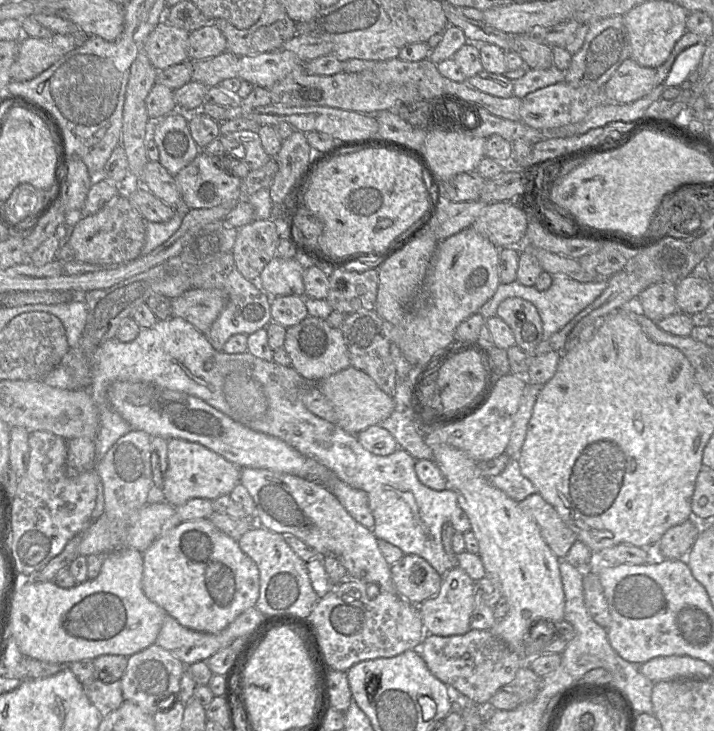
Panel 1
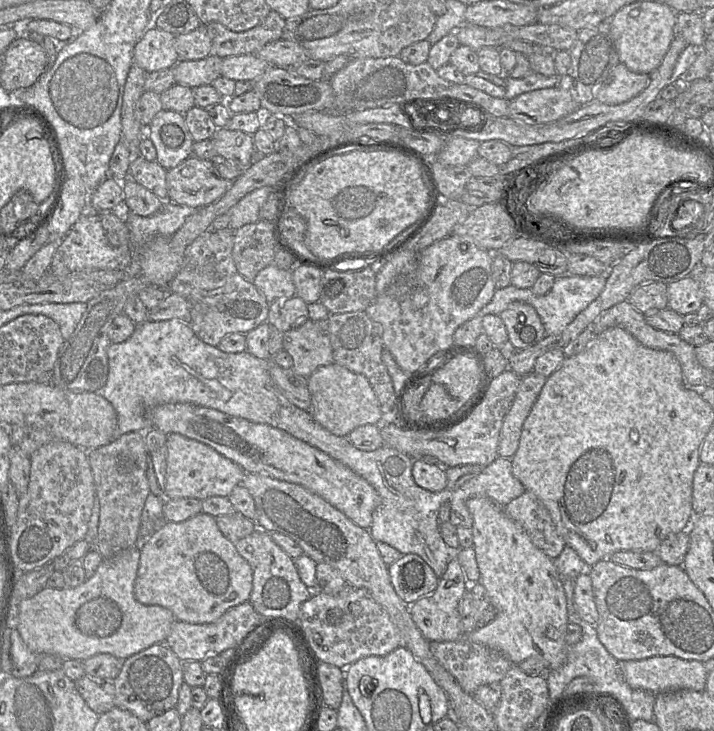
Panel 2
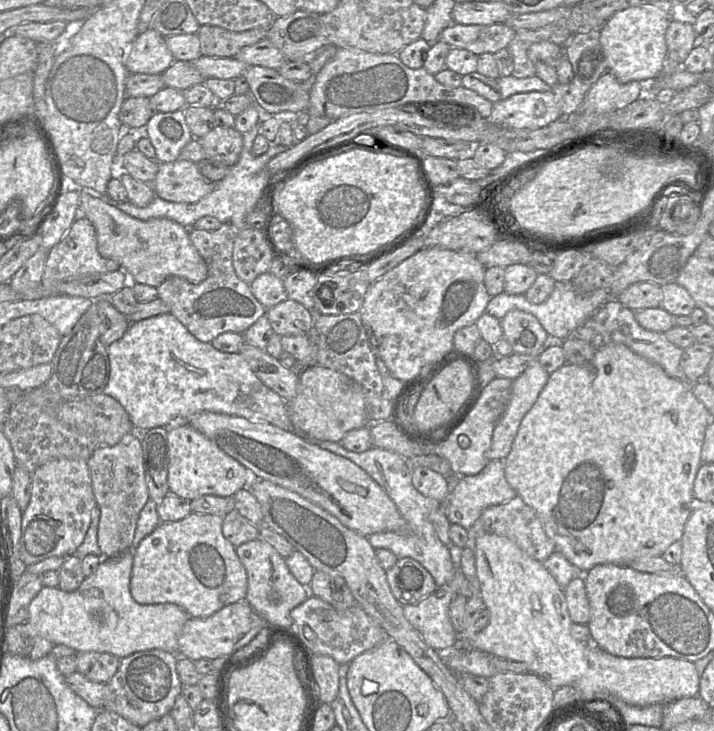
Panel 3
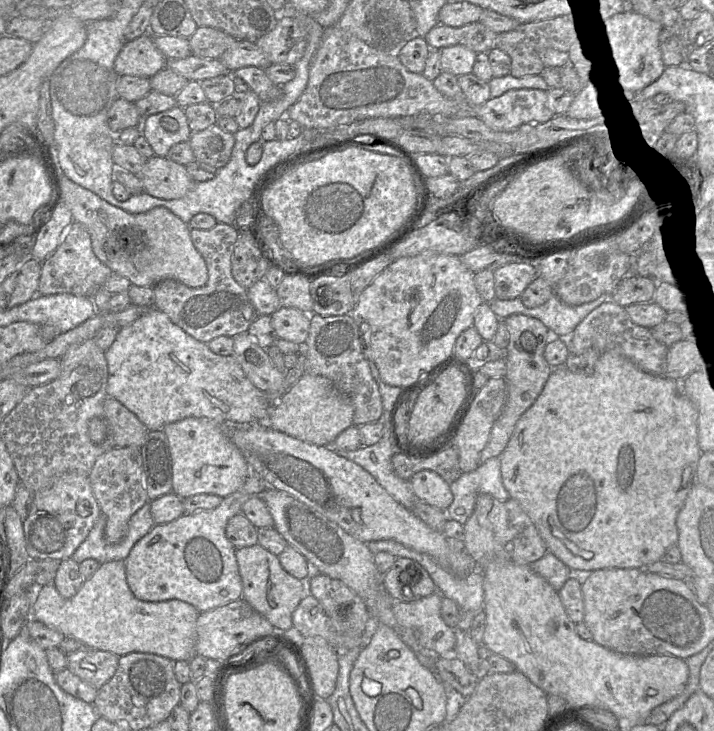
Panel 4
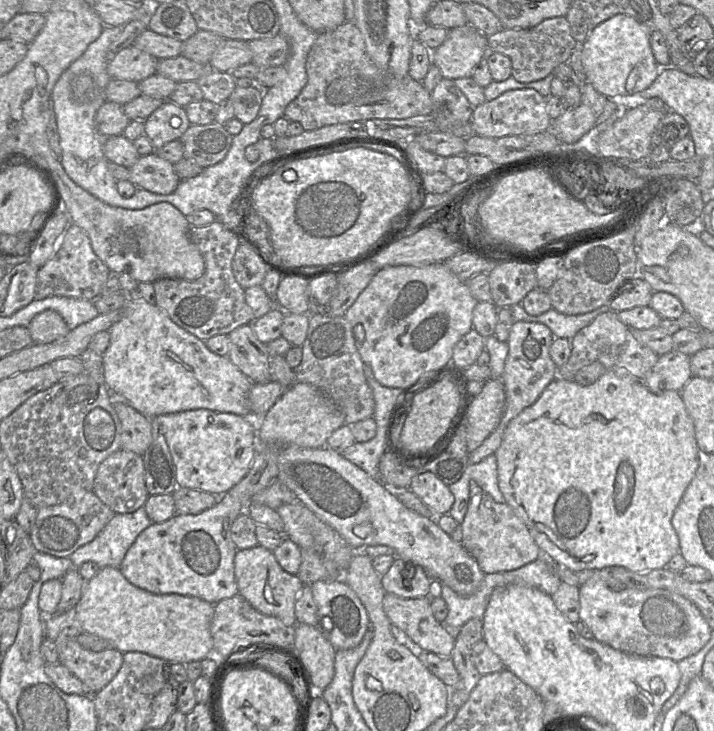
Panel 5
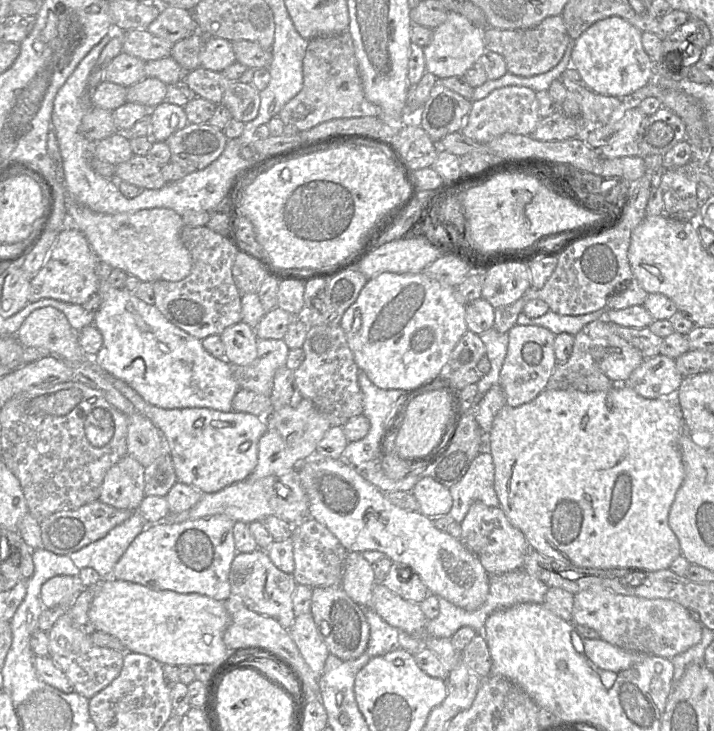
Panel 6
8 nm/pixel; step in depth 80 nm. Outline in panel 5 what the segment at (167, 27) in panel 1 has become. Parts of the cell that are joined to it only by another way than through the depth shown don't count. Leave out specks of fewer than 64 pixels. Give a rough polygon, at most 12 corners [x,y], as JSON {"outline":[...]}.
{"outline":[[131,45],[110,58],[111,79],[139,83],[160,59]]}

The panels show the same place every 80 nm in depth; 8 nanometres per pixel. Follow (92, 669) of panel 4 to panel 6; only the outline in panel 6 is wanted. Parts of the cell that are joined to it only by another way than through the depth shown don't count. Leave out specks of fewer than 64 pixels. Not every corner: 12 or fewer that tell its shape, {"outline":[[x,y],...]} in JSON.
{"outline":[[69,610],[48,632],[49,657],[87,699],[124,653],[96,646]]}

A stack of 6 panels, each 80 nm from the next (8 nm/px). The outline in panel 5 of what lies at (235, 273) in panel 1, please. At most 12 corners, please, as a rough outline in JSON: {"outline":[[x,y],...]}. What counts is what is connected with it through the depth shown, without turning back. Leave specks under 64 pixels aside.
{"outline":[[215,220],[190,226],[195,281],[153,283],[156,305],[203,341],[255,319],[232,272],[240,243]]}

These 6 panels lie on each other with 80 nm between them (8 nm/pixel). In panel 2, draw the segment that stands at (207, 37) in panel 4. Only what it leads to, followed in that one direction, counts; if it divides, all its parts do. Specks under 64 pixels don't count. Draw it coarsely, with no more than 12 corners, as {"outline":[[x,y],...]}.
{"outline":[[271,10],[257,26],[234,32],[205,25],[211,55],[255,54],[282,38],[286,19]]}

